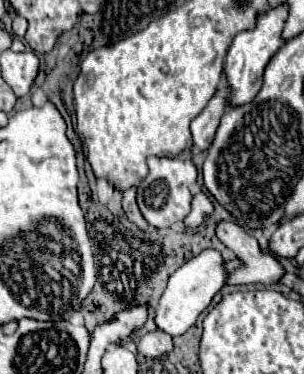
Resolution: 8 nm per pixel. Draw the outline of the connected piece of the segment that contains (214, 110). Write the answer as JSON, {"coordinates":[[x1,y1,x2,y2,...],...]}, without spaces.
{"coordinates":[[221,88,215,94,215,98,205,106,205,110,191,122,193,146,197,146,199,150,207,150,211,146,219,120,223,116,223,112,227,110,227,106,223,106,223,102,227,102,227,88]]}

